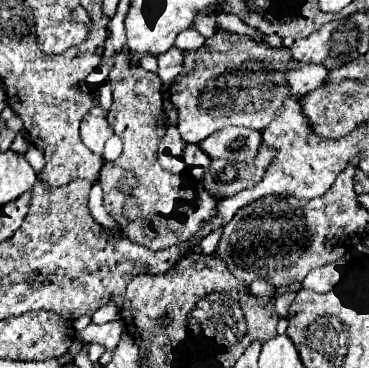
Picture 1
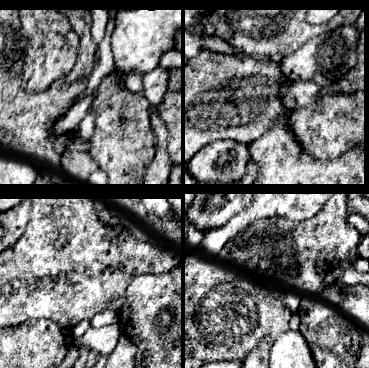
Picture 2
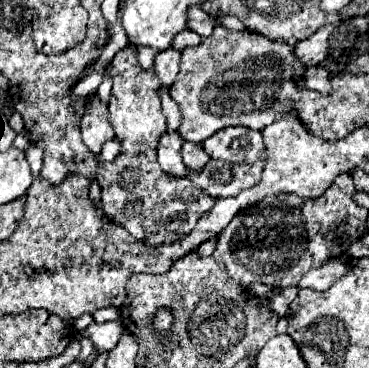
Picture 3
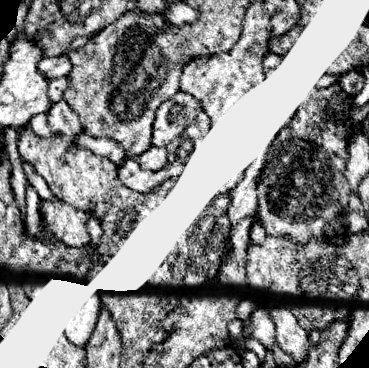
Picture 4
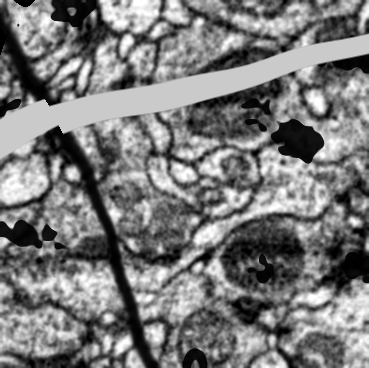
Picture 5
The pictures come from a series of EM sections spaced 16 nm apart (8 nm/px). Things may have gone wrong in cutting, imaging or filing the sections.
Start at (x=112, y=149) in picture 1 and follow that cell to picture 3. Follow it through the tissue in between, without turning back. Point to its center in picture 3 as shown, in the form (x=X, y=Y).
(x=110, y=152)

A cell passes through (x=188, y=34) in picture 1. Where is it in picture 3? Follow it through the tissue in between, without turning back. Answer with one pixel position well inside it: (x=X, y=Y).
(x=185, y=39)

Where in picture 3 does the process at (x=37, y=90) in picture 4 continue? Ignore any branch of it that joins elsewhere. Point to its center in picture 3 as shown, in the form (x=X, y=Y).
(x=152, y=20)

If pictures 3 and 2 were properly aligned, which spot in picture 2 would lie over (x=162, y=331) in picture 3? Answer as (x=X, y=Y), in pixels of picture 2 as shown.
(x=162, y=329)

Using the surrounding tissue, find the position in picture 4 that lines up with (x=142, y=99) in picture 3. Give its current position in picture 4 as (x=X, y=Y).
(x=74, y=162)

